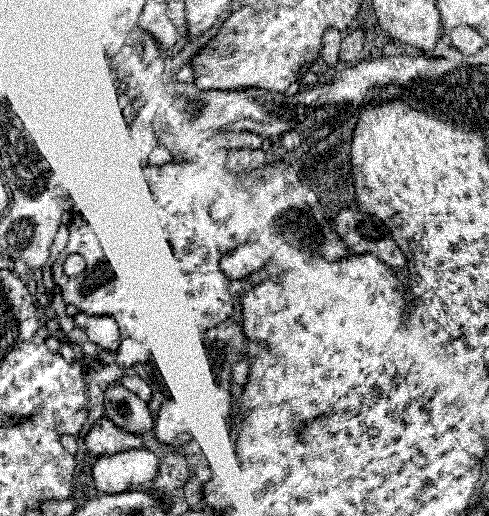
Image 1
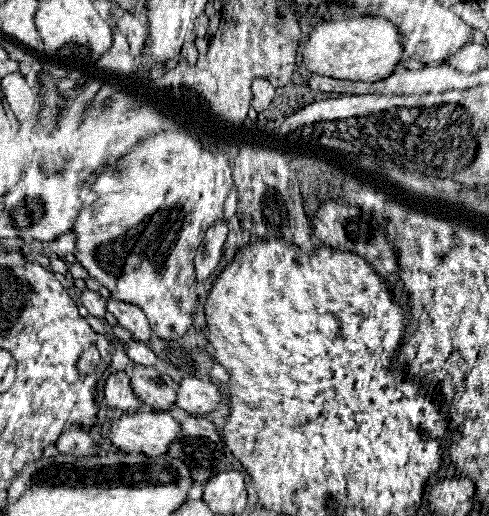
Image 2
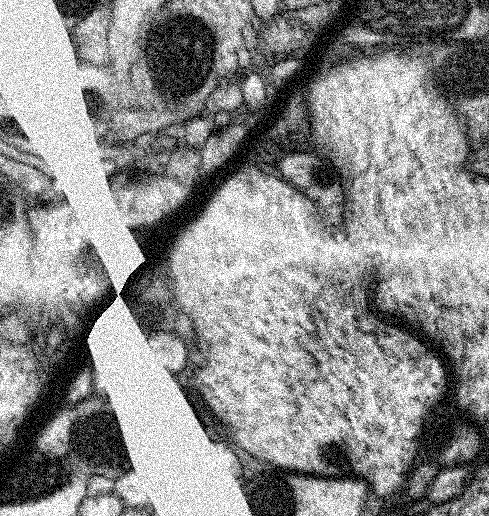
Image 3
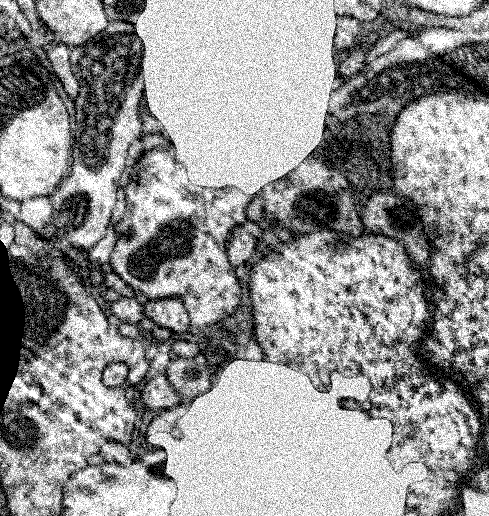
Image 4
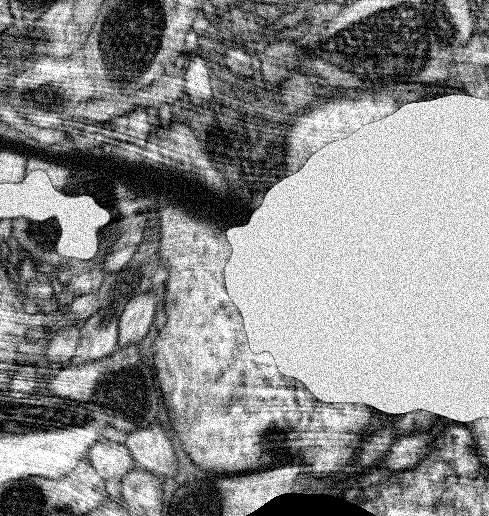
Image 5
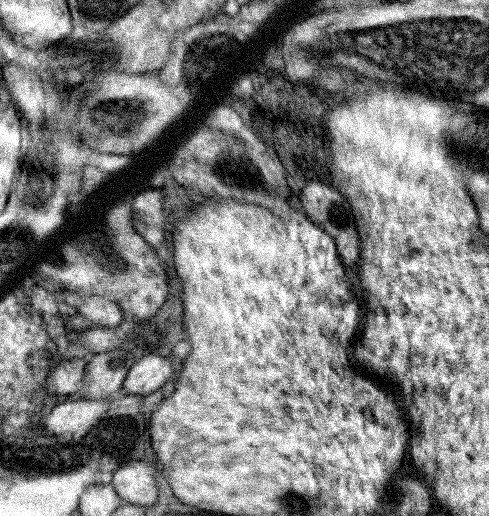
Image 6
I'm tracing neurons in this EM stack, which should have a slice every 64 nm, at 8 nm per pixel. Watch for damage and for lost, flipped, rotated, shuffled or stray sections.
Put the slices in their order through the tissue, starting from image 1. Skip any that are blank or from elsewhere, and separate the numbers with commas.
1, 4, 2, 6, 5, 3

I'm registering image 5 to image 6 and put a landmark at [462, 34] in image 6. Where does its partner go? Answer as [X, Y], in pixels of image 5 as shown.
[400, 22]

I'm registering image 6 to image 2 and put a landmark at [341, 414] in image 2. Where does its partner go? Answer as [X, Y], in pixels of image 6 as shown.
[305, 409]

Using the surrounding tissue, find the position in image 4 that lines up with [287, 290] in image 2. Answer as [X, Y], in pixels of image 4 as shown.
[325, 268]

